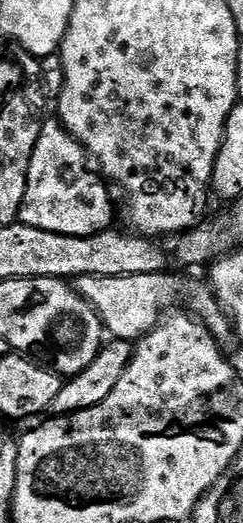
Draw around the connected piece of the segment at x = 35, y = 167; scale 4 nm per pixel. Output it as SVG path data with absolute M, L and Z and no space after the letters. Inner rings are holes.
M46 120L42 123L42 135L36 140L32 160L26 173L26 191L22 206L18 209L21 225L40 228L44 232L56 232L60 236L92 236L109 230L116 222L116 206L110 199L111 187L92 169L88 155L70 134L66 133L60 122Z

